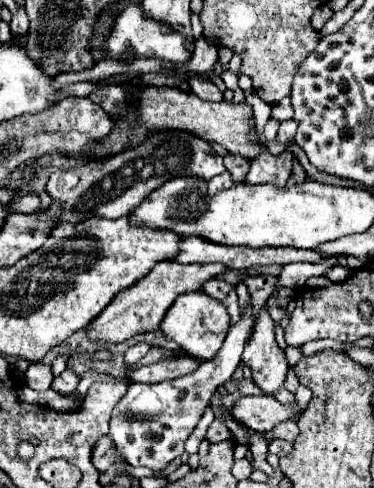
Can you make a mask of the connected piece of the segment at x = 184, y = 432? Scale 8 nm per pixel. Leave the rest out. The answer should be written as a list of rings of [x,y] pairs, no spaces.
[[[248,304],[242,320],[228,330],[224,346],[216,358],[202,362],[192,374],[186,374],[176,380],[162,380],[158,384],[130,384],[128,392],[116,404],[108,438],[112,440],[118,456],[130,466],[146,466],[150,470],[164,470],[170,462],[178,460],[184,454],[184,442],[200,422],[204,410],[210,404],[212,394],[226,380],[232,378],[234,370],[240,364],[244,344],[248,342],[252,330],[252,306]]]

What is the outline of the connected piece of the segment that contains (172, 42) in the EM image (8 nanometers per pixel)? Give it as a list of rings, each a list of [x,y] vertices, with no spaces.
[[[126,6],[116,16],[114,28],[106,40],[110,58],[120,58],[128,46],[132,46],[140,58],[160,58],[160,60],[170,60],[170,62],[178,62],[178,64],[184,64],[190,58],[190,52],[184,46],[184,38],[180,34],[164,34],[164,26],[154,24],[152,20],[144,18],[140,6]]]

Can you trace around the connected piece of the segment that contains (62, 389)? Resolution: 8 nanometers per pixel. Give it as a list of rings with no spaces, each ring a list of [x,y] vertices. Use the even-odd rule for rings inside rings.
[[[64,370],[58,378],[54,378],[52,382],[52,390],[64,396],[70,396],[78,386],[78,376],[72,370]]]

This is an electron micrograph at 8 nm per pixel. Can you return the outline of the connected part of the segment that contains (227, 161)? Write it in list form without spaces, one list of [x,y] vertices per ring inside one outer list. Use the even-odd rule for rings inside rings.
[[[228,152],[224,156],[224,166],[226,166],[226,172],[230,172],[234,182],[244,182],[244,178],[246,178],[246,174],[250,170],[250,160],[240,156],[240,154]]]

